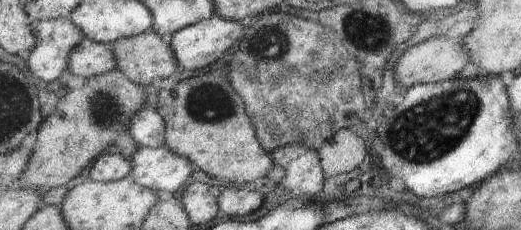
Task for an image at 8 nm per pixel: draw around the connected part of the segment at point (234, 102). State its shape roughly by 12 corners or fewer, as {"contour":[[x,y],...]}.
{"contour":[[227,71],[161,90],[165,145],[225,185],[266,179]]}

